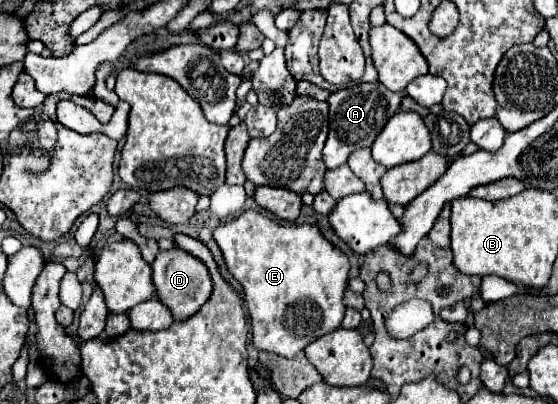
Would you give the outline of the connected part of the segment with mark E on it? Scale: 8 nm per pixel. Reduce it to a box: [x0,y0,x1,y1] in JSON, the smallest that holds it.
[213,211,349,357]

